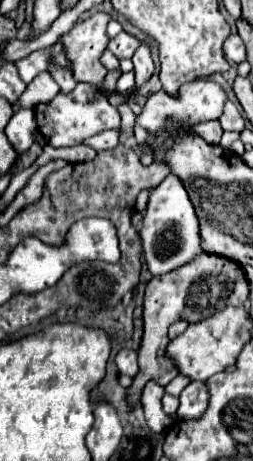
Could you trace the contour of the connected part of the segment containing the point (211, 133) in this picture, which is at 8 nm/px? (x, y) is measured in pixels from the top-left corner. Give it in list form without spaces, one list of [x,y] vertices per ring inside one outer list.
[[[210,121],[210,123],[200,123],[200,125],[194,125],[190,129],[194,135],[202,137],[208,145],[218,145],[220,143],[220,137],[222,137],[222,127],[218,121]]]

